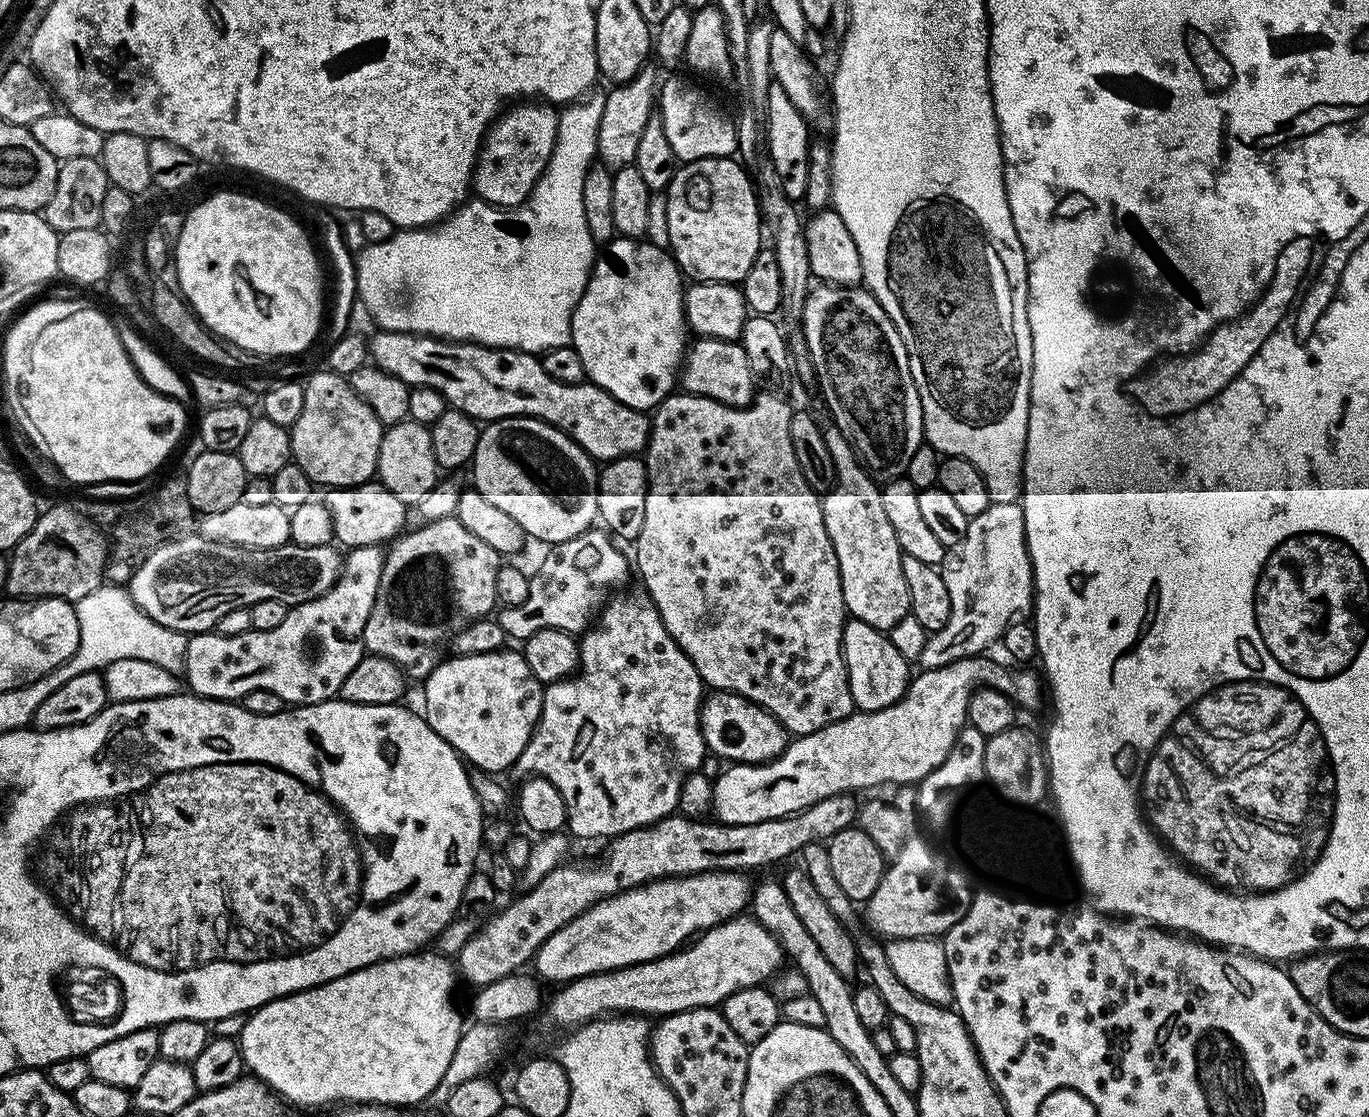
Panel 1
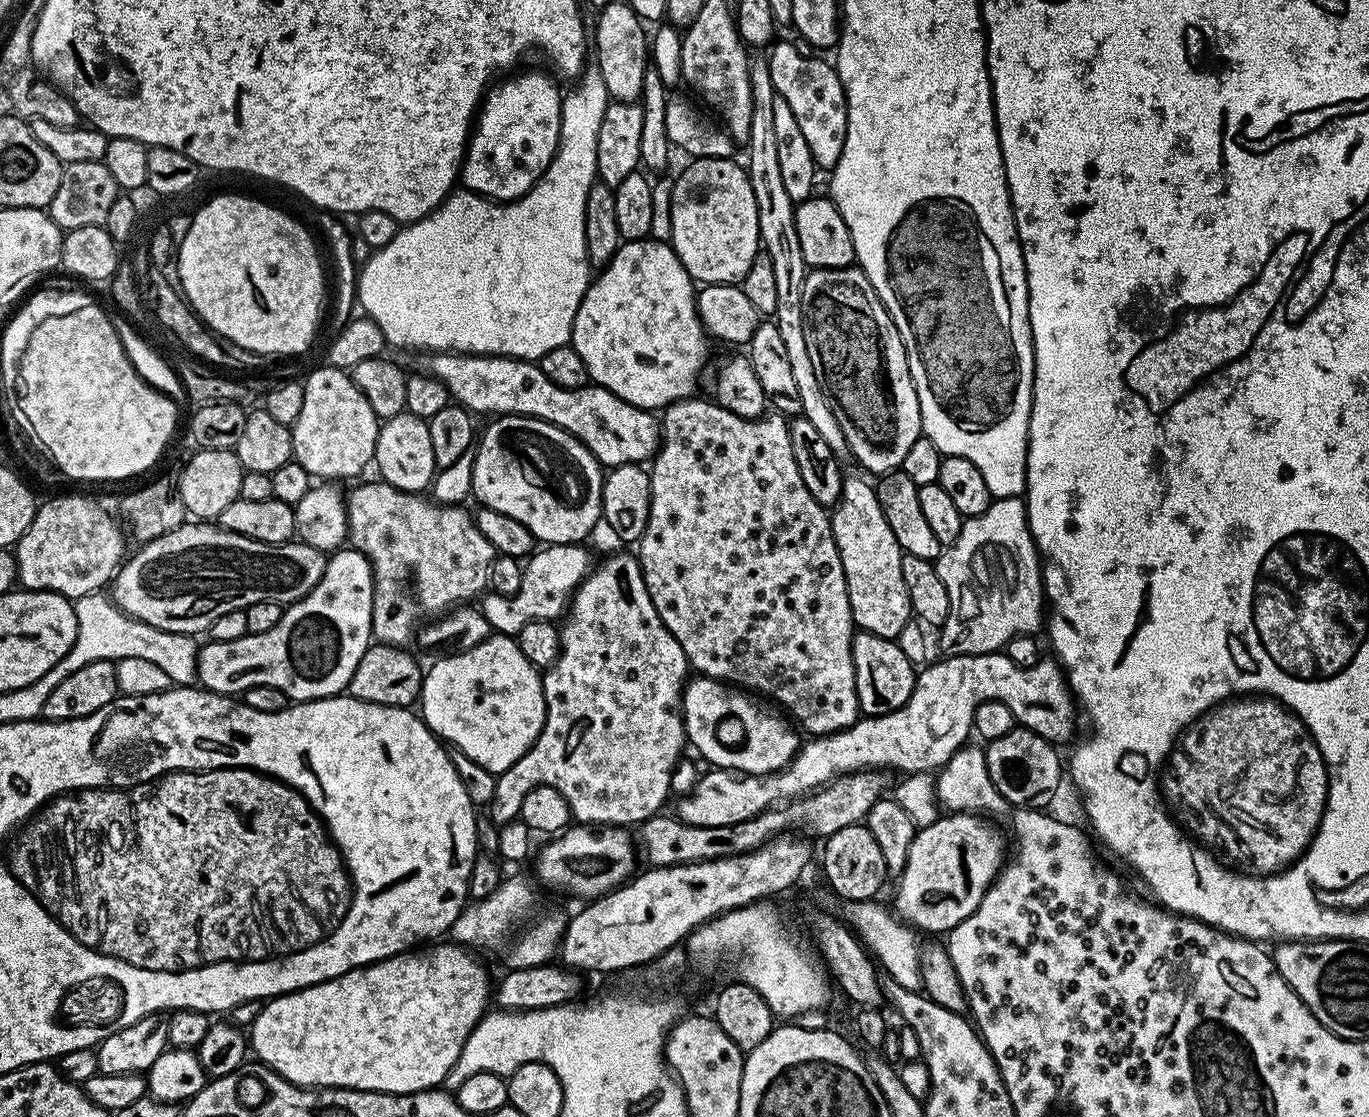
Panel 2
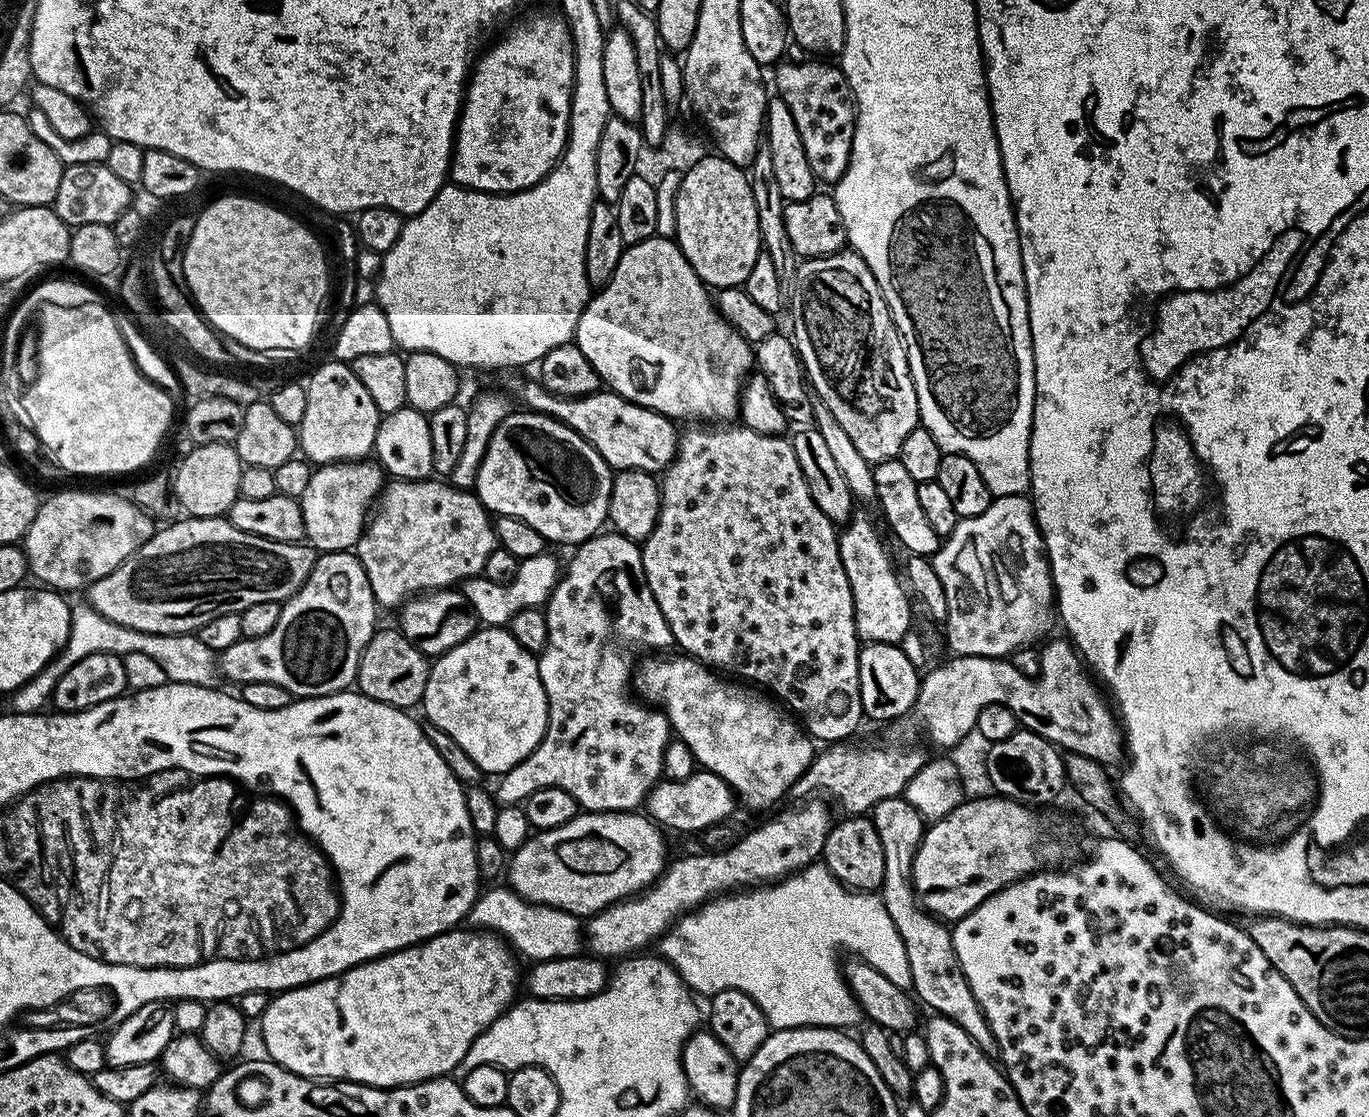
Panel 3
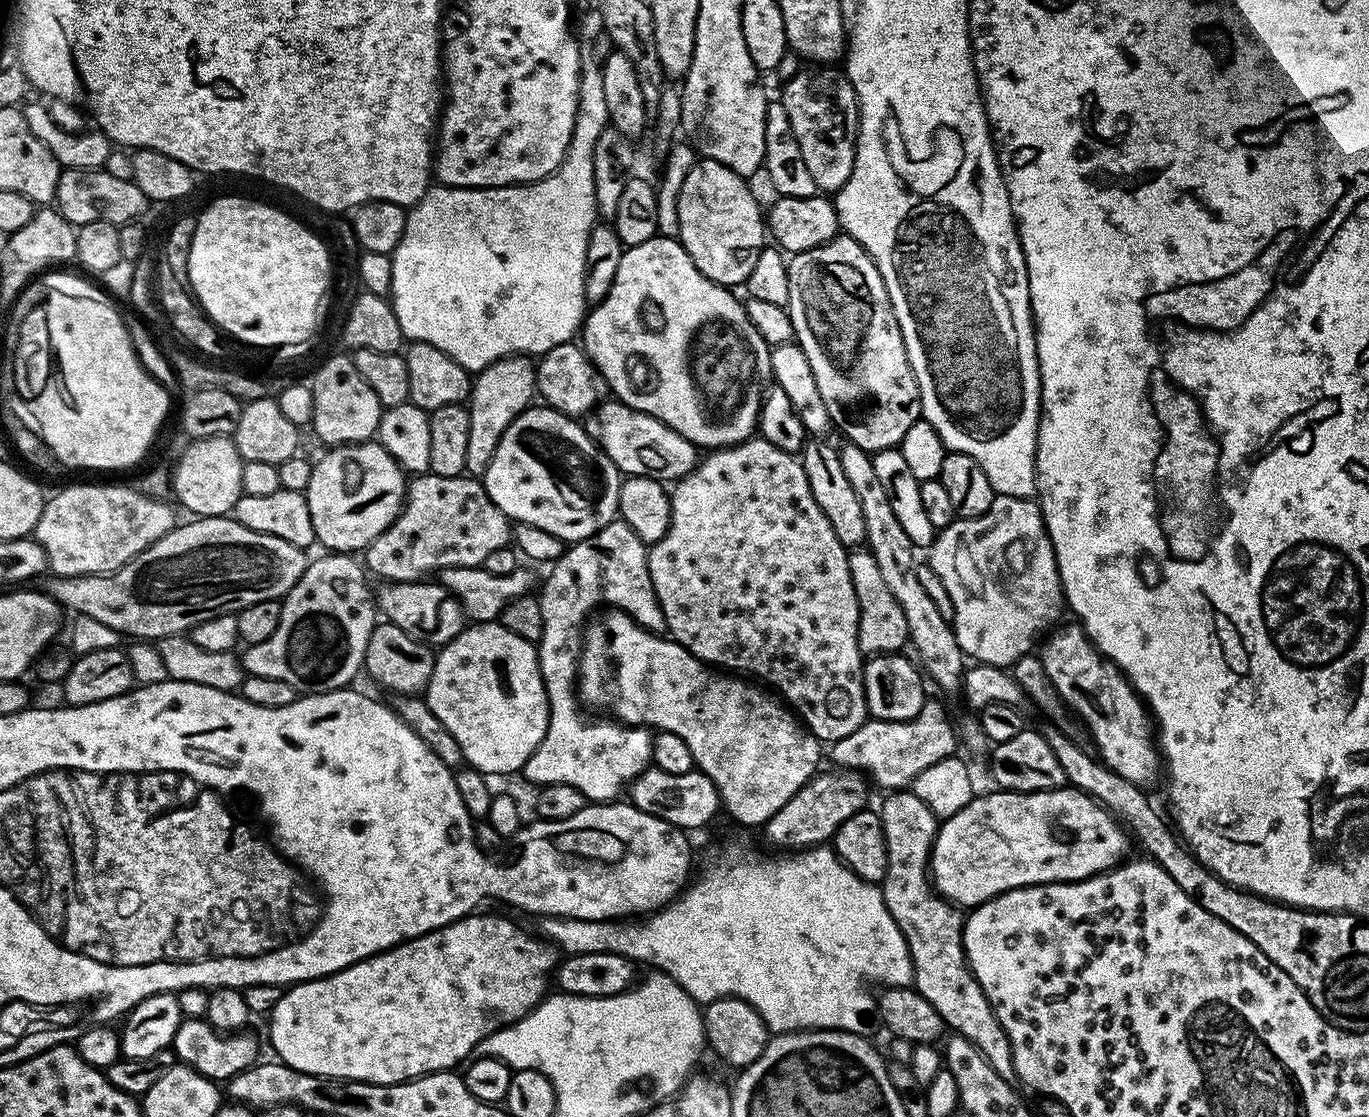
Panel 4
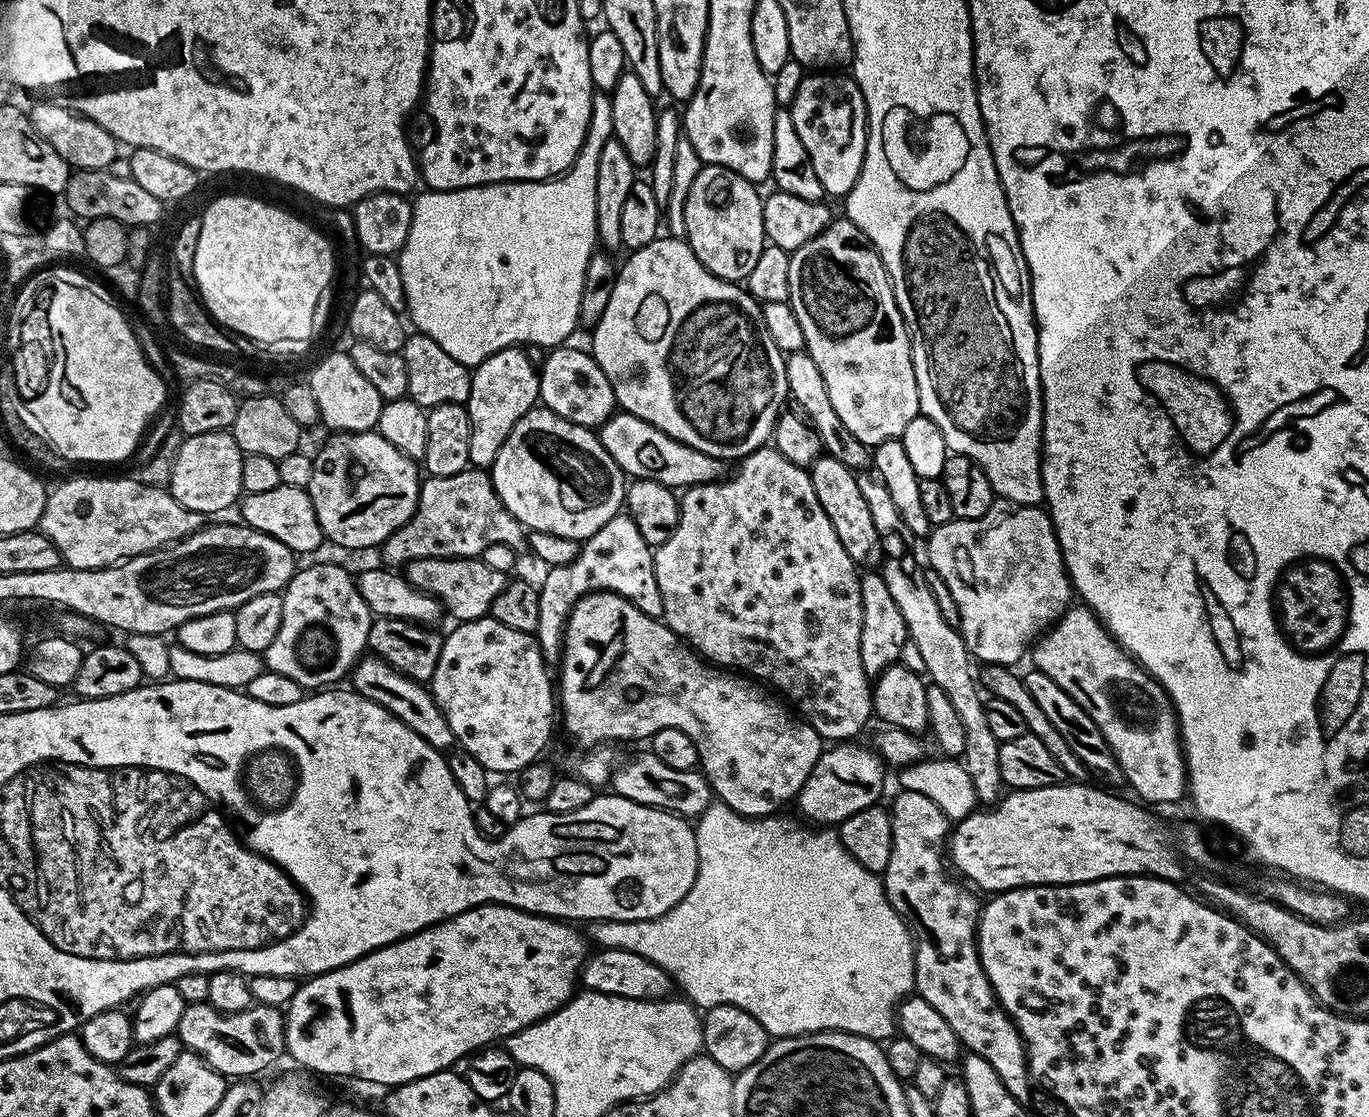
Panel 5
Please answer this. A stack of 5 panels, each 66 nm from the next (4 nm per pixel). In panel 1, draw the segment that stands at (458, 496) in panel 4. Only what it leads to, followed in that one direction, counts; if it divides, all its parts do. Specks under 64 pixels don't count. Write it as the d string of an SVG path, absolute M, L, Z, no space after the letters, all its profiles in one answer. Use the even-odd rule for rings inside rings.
M379 482L355 484L353 488L328 488L325 493L322 503L328 507L332 519L335 543L345 544L345 549L351 550L371 544L383 545L383 540L390 539L400 527L405 527L406 506ZM455 516L431 520L429 524L421 524L408 531L412 532L398 537L392 549L387 549L378 594L370 610L370 618L366 618L362 639L371 655L390 658L400 665L405 676L423 682L440 665L440 647L447 645L456 633L469 624L485 619L491 613L488 611L497 607L494 582L498 579L502 557L498 550L486 546L486 542L470 534L470 530L466 530L466 526L462 526Z

